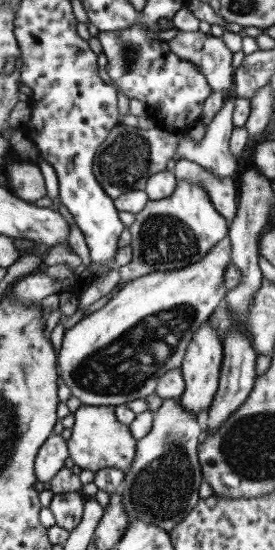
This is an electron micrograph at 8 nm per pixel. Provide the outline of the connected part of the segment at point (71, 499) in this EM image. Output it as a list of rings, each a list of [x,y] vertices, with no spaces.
[[[80,492],[54,494],[48,507],[55,517],[56,525],[71,532],[82,521],[86,497]]]

